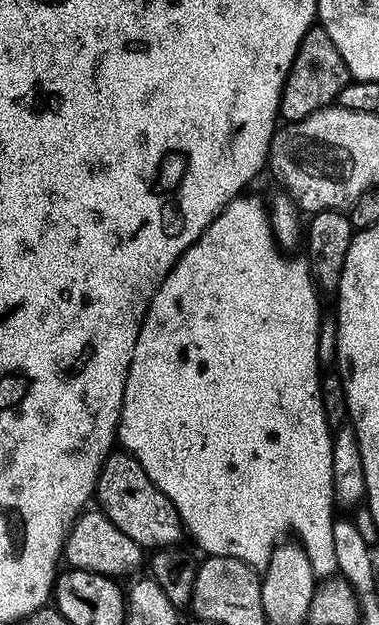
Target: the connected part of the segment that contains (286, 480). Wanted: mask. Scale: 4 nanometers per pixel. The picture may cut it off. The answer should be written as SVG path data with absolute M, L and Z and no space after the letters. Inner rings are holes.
M239 196L233 198L208 224L198 240L190 245L178 263L171 268L160 284L156 296L142 321L142 327L132 352L132 364L124 384L122 415L118 421L121 449L133 454L144 472L168 496L168 500L182 517L185 531L198 534L198 546L206 556L235 558L251 568L264 568L272 556L276 539L291 530L293 537L306 550L315 575L330 576L336 570L336 556L332 548L332 528L336 521L336 503L332 484L332 427L326 418L322 403L322 383L318 374L318 298L319 291L310 279L310 263L302 256L287 256L274 241L270 215L265 201Z

